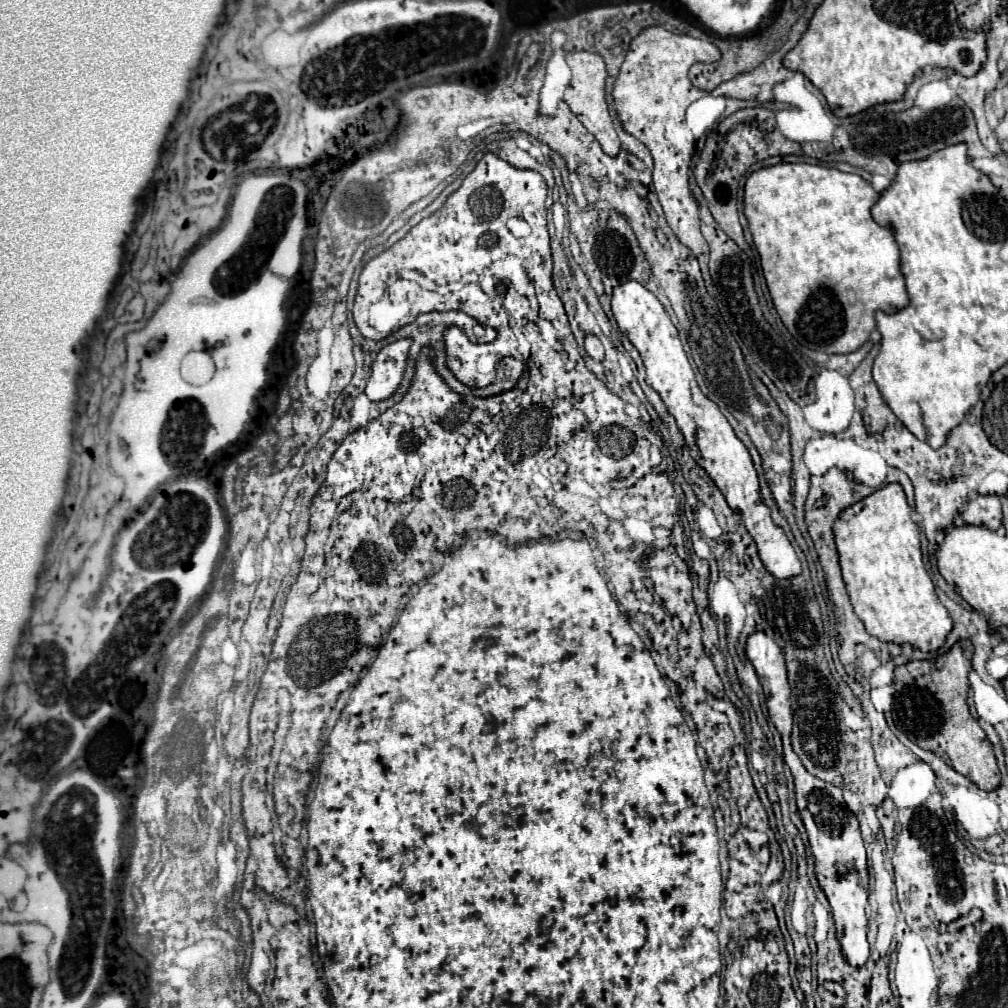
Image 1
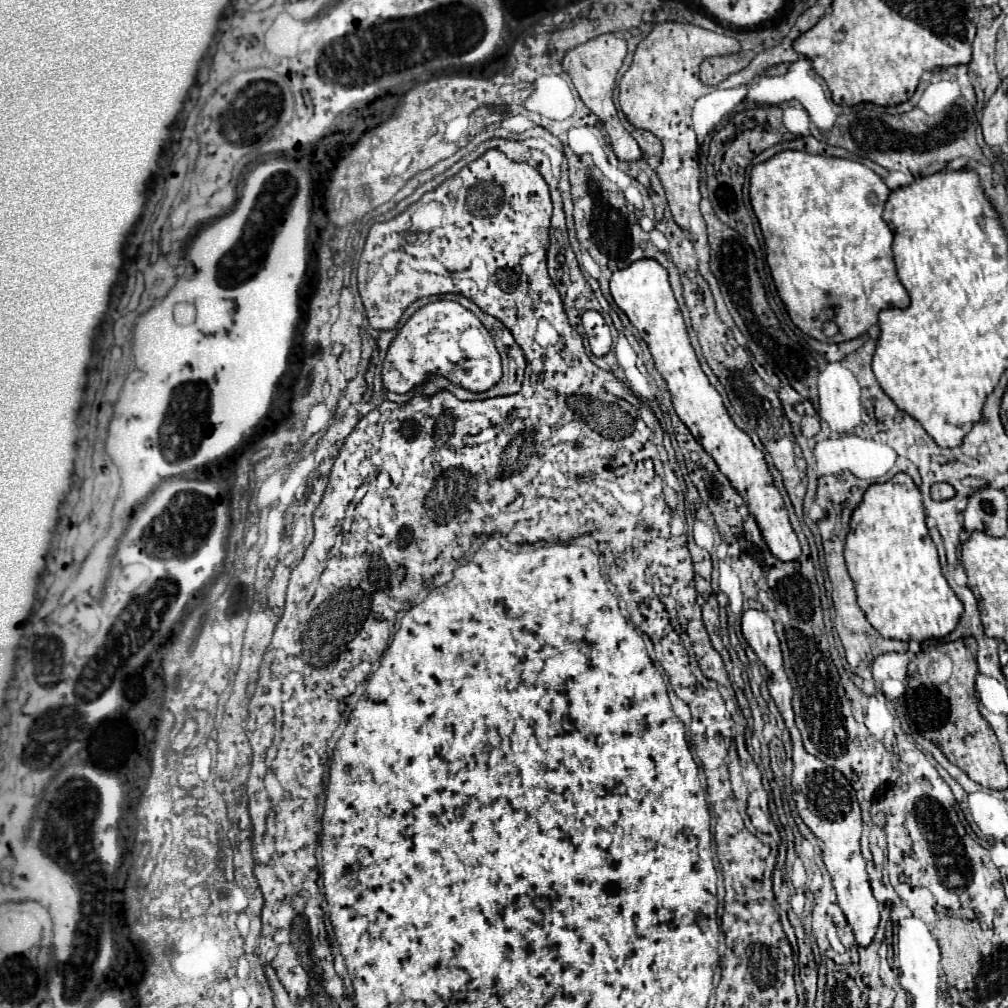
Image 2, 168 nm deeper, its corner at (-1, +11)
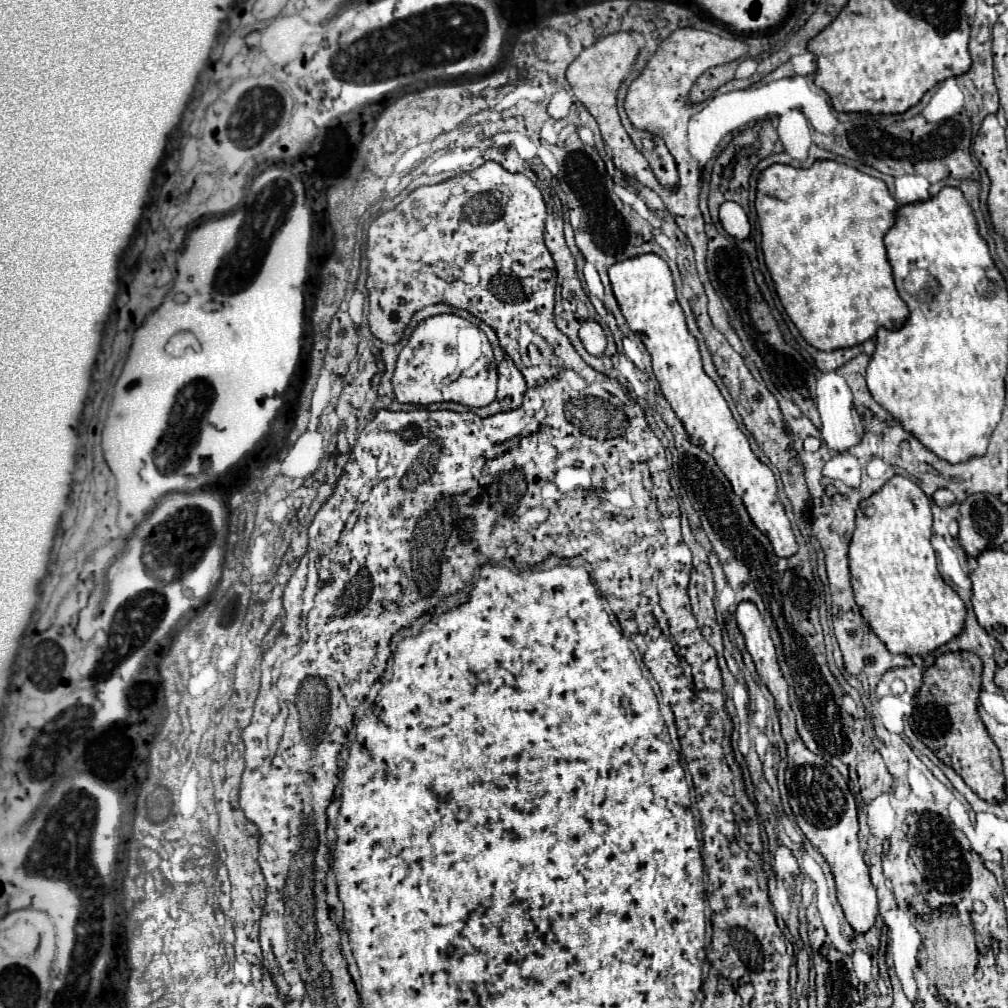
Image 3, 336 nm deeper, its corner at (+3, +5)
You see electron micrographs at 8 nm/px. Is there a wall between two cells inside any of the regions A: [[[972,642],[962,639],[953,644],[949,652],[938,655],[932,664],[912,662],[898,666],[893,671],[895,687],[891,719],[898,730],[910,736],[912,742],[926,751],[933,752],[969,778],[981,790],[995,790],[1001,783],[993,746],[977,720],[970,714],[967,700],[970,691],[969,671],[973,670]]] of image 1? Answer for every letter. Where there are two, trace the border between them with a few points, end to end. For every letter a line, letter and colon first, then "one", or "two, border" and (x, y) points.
A: one

